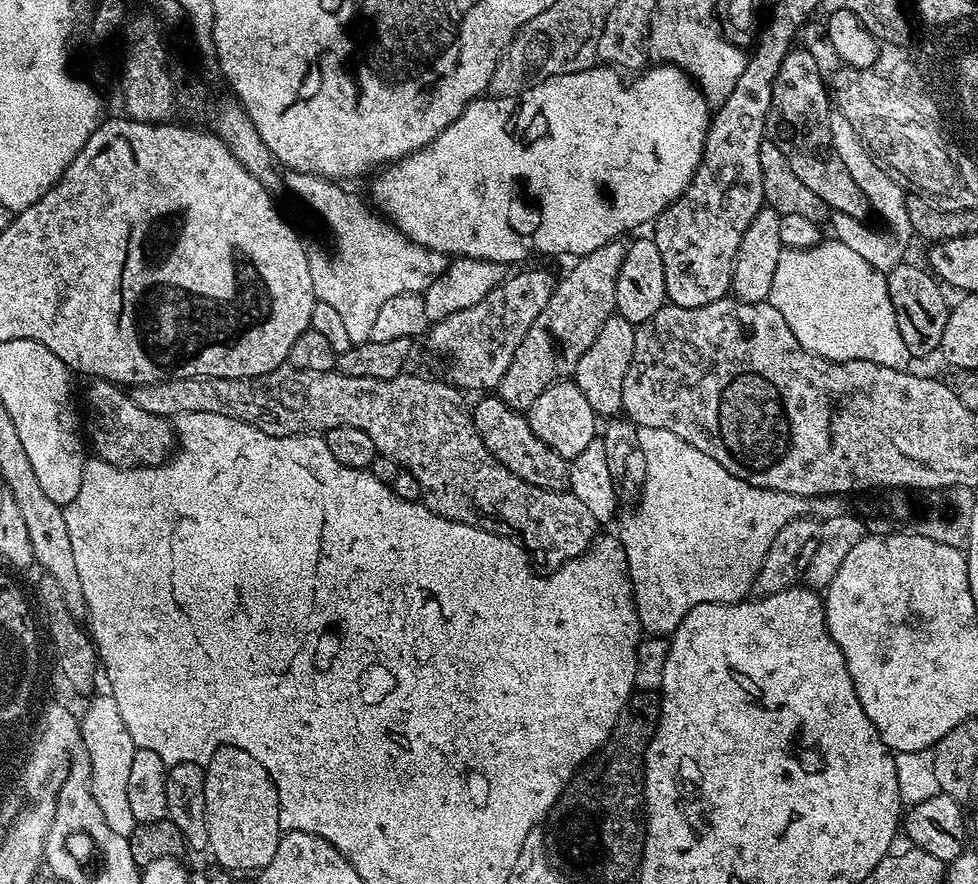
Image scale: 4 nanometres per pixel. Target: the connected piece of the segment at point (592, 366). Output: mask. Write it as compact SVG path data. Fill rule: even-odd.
M614 314L606 322L602 322L602 330L598 330L598 338L594 338L590 350L578 358L578 366L574 379L578 390L582 390L586 402L590 402L590 410L594 410L597 417L613 418L621 415L622 382L626 382L626 370L630 370L630 358L634 358L634 338L636 325L626 318Z

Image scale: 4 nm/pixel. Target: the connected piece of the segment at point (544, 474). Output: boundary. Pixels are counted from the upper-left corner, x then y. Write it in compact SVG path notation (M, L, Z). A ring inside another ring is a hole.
M484 394L477 400L480 401L476 408L471 409L474 426L482 442L486 442L486 450L490 450L490 454L510 470L510 474L518 474L522 482L530 482L530 486L546 488L549 492L569 491L569 461L564 460L562 454L550 450L550 446L530 430L530 422L523 411L506 406L499 394Z

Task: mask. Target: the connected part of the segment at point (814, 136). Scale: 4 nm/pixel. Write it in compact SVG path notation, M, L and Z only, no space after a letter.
M803 46L793 47L782 58L782 66L778 66L778 78L774 78L770 114L766 118L764 130L767 139L772 140L774 146L782 150L782 154L786 154L786 162L790 162L790 170L794 170L794 174L798 174L802 183L810 190L814 190L814 194L818 194L818 198L822 198L822 202L828 205L833 213L853 216L855 220L864 220L866 214L870 212L868 197L858 186L858 182L850 178L850 170L846 170L846 162L842 162L842 158L838 158L838 150L834 150L834 138L830 134L833 113L828 112L828 104L830 108L830 88L826 83L825 73L821 72L818 62L814 62L814 54L810 54Z

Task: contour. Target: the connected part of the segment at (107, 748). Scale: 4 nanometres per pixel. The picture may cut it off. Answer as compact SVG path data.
M111 694L94 697L92 705L85 710L84 716L79 717L79 721L84 749L88 752L92 767L92 797L98 802L98 810L102 810L102 818L106 818L106 826L110 826L114 834L128 836L137 826L126 798L130 766L137 750L134 738L130 738L130 730L126 730L126 722L122 722L122 713L118 711L118 702L114 702Z

